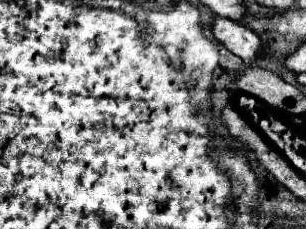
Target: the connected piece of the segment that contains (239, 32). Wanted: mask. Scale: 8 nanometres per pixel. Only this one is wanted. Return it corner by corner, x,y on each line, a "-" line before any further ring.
214,17
212,31
214,37
222,41
228,51
232,51
244,61
244,65
252,65
252,61
262,53
262,39
254,31
246,29
236,21

